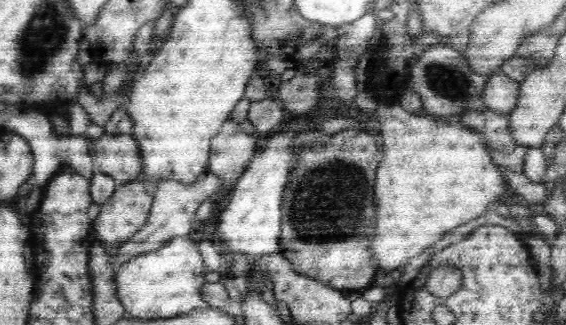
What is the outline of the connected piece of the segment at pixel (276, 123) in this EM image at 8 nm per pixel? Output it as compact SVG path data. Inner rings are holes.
M267 98L252 102L248 111L248 119L256 131L267 134L281 128L288 116L278 101Z

